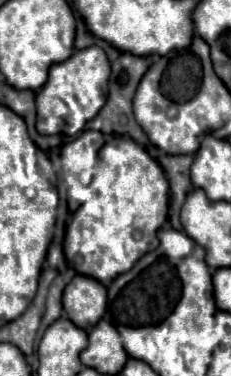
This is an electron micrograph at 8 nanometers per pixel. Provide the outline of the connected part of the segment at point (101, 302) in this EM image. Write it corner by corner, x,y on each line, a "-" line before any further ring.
75,276
63,292
63,310
75,326
89,330
95,326
107,306
107,288
93,278

